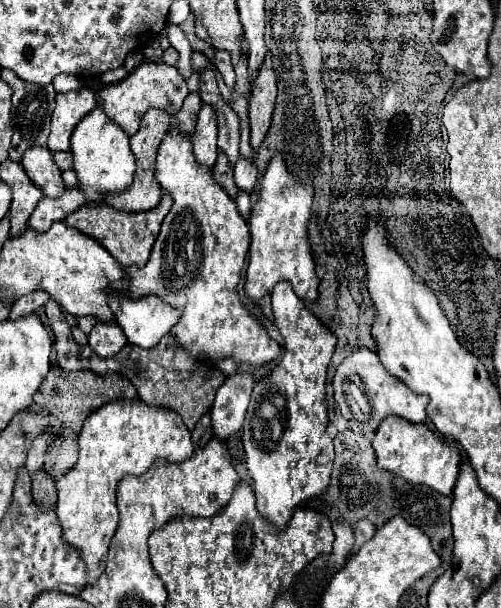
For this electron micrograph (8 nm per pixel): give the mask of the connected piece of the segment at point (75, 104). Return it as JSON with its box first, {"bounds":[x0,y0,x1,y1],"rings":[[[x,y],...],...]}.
{"bounds":[49,88,97,150],"rings":[[[79,88],[65,94],[57,94],[57,106],[51,116],[49,150],[69,150],[69,138],[75,126],[97,106],[97,96],[91,88]]]}

